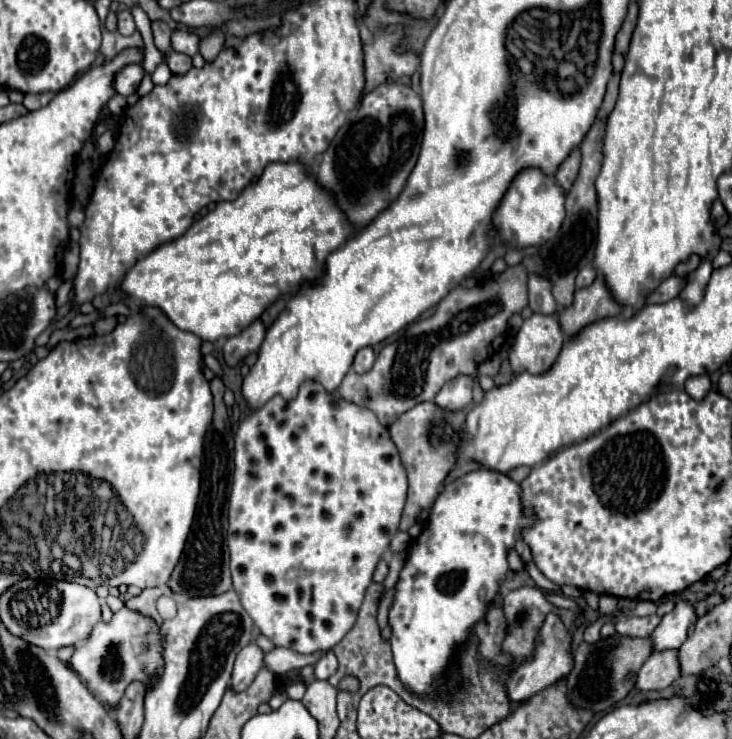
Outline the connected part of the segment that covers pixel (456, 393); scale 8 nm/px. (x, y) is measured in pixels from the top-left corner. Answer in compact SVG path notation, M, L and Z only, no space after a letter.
M470 375L454 377L434 397L436 405L440 405L442 409L452 409L452 411L470 407L472 405L472 383L474 379Z

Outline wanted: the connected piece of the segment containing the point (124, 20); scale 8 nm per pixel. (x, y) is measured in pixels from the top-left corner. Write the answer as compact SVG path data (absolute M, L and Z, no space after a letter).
M126 9L126 11L120 11L118 13L118 31L122 35L132 35L136 31L134 27L134 19L132 19L132 13Z

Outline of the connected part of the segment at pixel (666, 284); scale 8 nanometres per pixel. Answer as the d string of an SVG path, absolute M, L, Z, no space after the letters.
M672 275L668 277L666 281L660 283L660 287L646 299L646 303L664 303L664 301L670 301L674 297L680 295L682 287L686 283L686 277L678 277L678 275Z

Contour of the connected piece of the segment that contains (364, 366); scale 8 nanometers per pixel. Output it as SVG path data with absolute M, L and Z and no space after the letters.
M364 347L364 349L360 349L360 351L356 353L352 369L354 369L356 373L366 373L368 369L372 369L372 365L374 365L374 351L372 351L370 347Z

